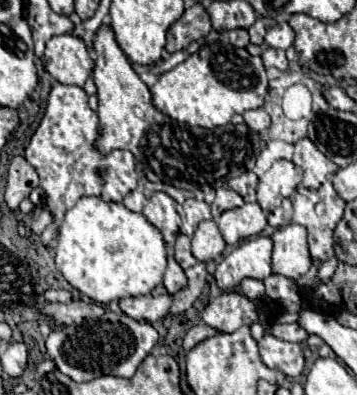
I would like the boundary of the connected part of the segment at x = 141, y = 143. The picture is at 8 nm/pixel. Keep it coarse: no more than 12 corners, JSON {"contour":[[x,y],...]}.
{"contour":[[111,28],[93,78],[107,154],[205,192],[253,168],[247,124],[177,124],[151,104]]}

